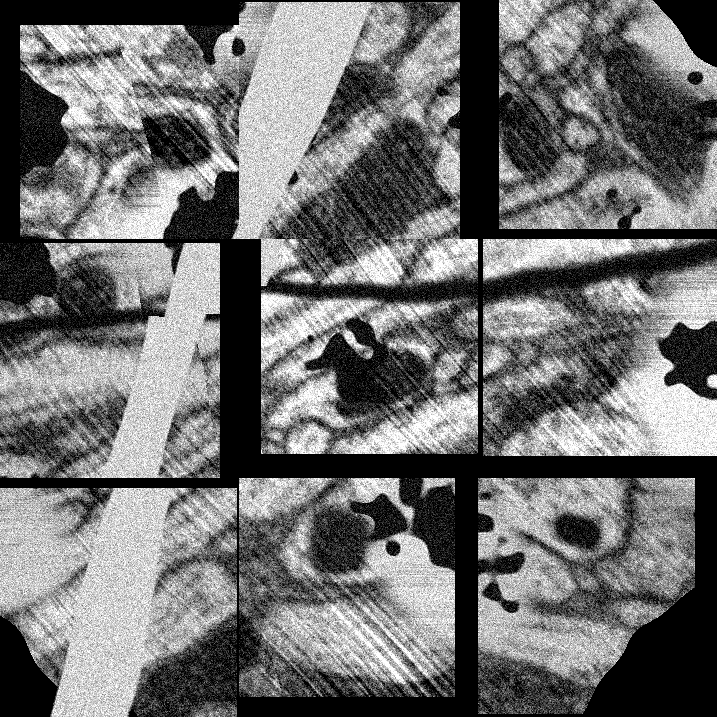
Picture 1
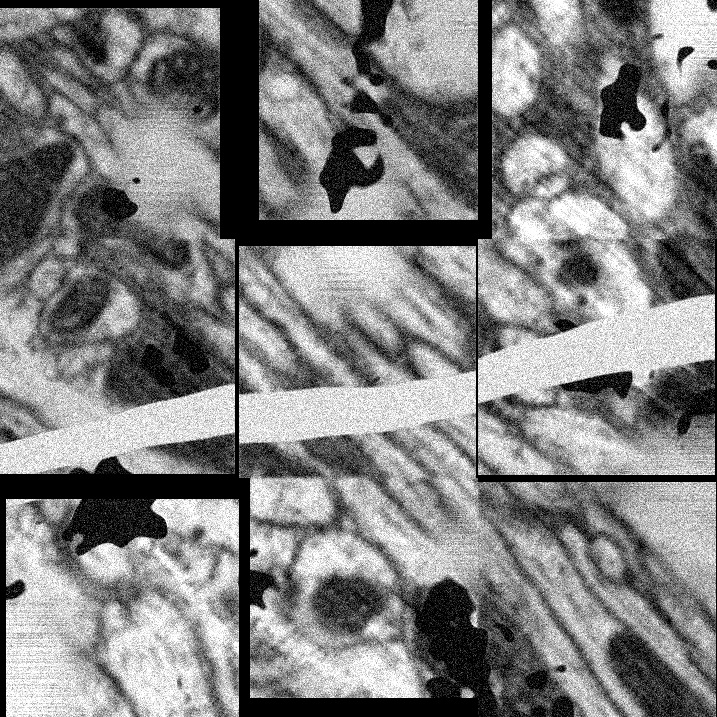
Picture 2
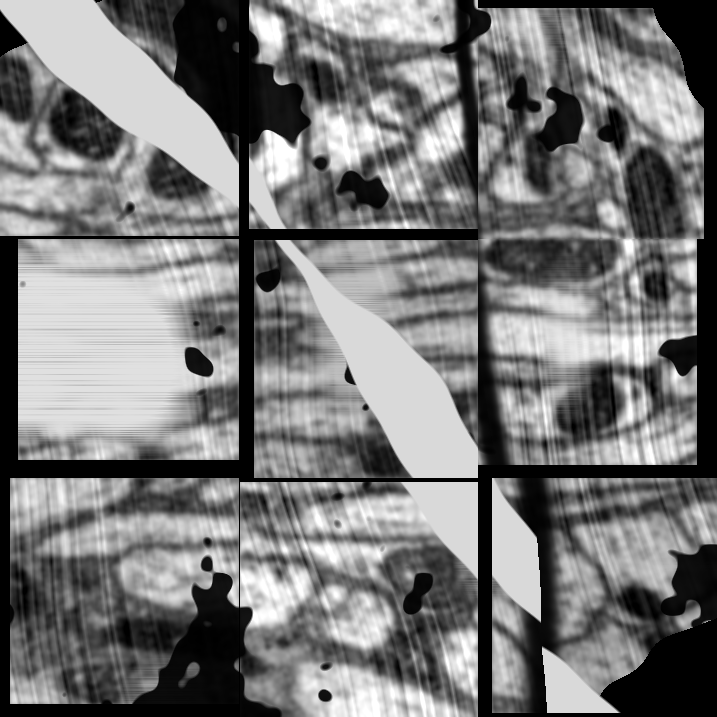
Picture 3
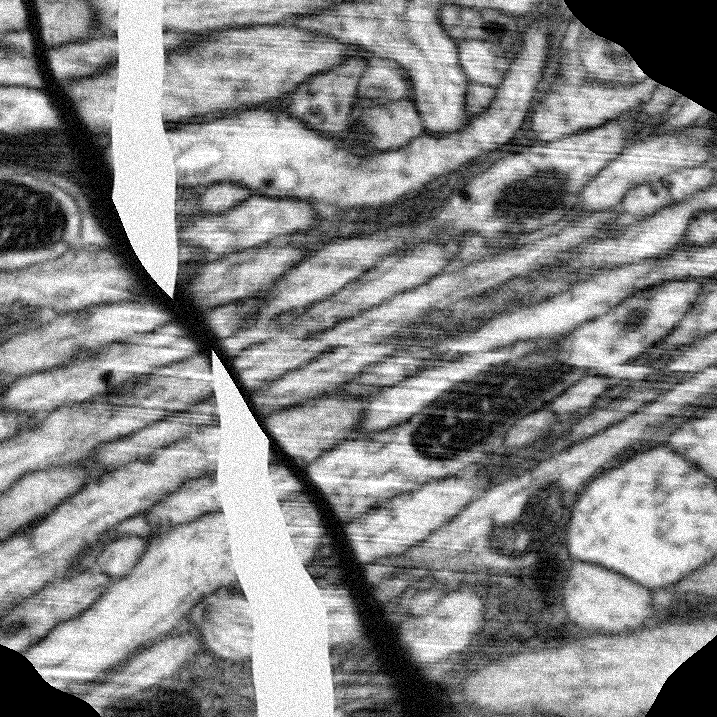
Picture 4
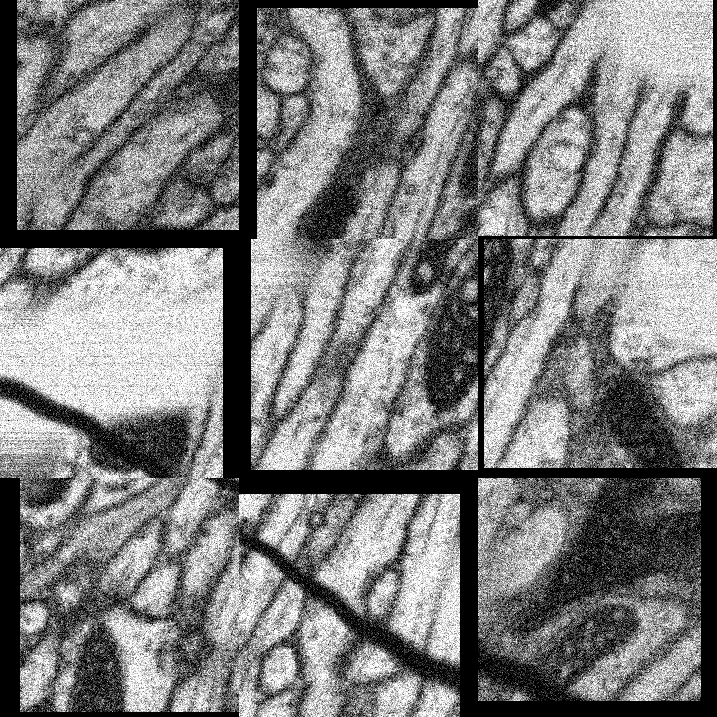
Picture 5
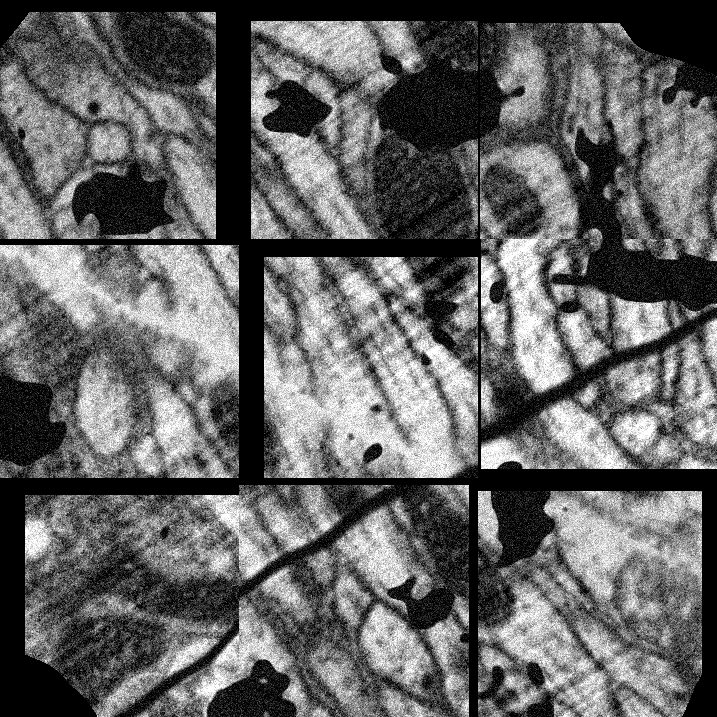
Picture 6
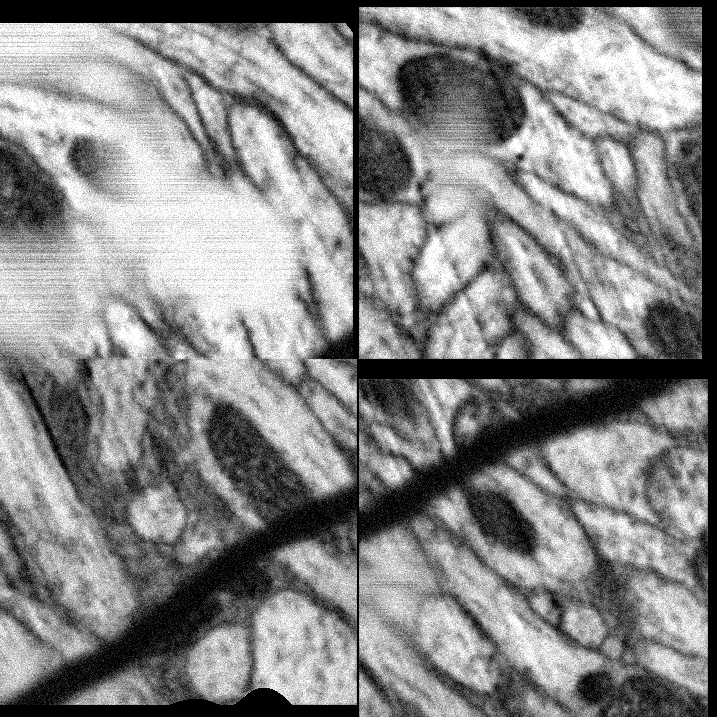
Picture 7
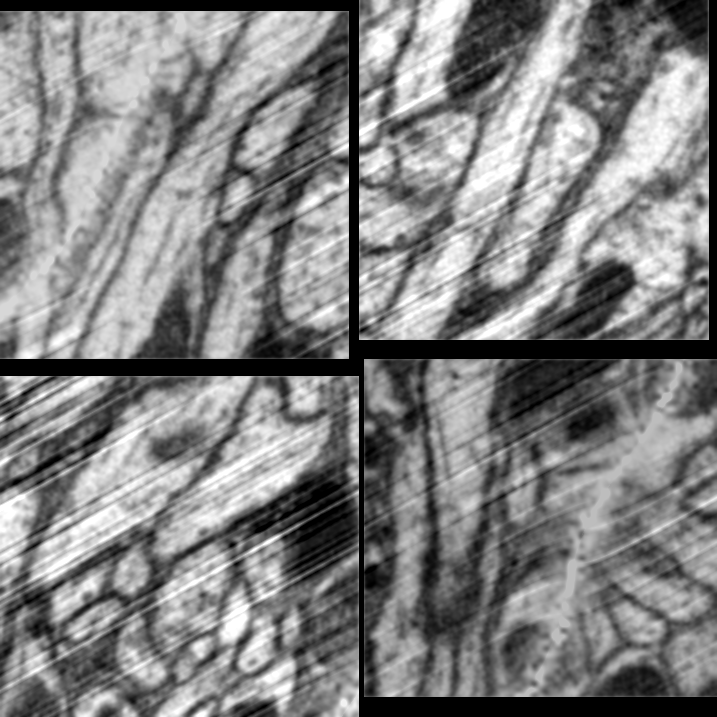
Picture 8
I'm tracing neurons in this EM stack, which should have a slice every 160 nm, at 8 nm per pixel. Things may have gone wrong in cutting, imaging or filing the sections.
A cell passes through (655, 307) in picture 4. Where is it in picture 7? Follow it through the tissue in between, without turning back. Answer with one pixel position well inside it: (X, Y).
(450, 639)

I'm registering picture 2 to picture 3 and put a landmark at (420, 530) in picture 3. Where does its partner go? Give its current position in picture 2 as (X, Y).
(441, 158)

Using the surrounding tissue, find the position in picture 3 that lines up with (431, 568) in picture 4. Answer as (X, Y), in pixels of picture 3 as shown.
(338, 574)

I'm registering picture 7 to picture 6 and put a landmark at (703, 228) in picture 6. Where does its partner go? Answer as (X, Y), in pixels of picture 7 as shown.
(304, 158)

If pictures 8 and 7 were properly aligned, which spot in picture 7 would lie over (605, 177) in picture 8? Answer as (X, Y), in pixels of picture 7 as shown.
(100, 548)

